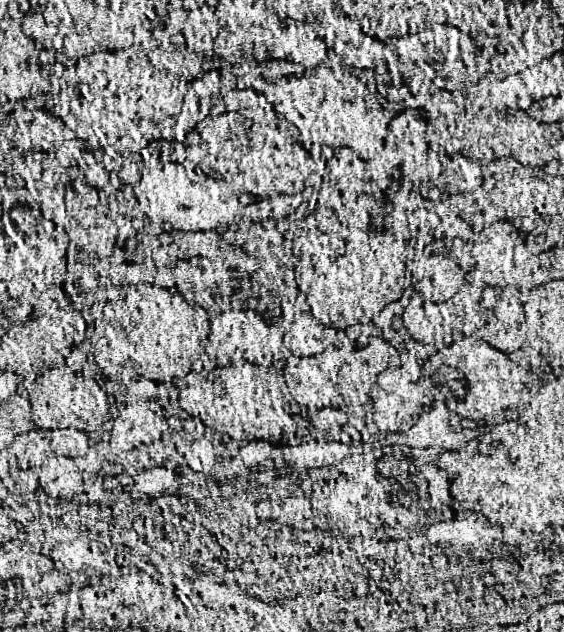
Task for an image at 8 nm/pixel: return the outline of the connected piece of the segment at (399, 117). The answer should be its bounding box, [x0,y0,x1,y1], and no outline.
[295,107,433,331]

